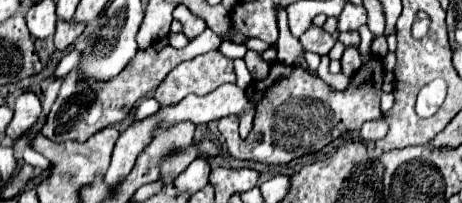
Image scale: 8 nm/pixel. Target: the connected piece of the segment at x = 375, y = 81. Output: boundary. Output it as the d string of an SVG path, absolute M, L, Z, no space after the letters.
M370 52L360 70L354 72L354 76L350 76L346 92L332 88L318 74L312 74L306 68L274 62L270 66L268 78L254 80L246 88L246 94L256 102L254 126L248 138L244 140L240 138L238 120L234 120L234 116L218 120L218 130L226 138L228 150L234 158L258 160L266 164L288 164L298 156L322 150L324 146L344 136L346 132L360 130L362 124L368 120L382 118L384 116L380 108L382 84L384 64L374 52Z

